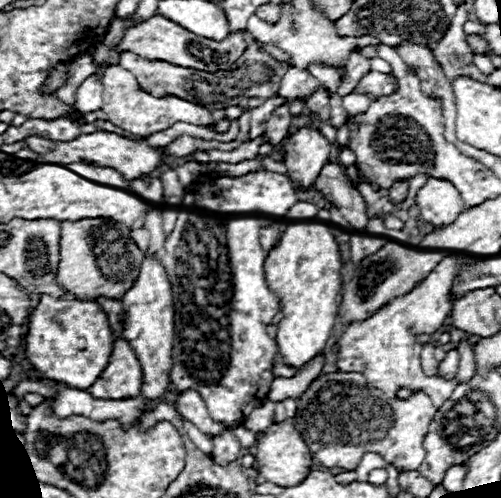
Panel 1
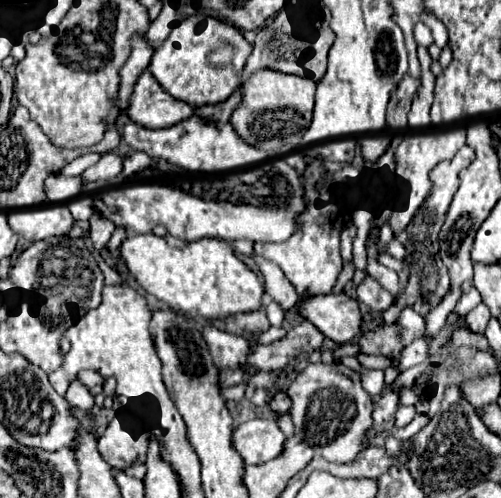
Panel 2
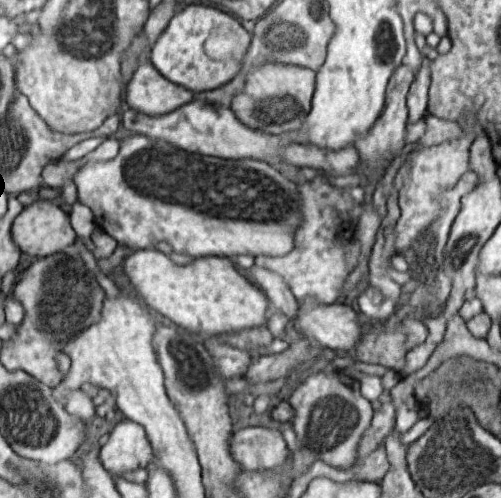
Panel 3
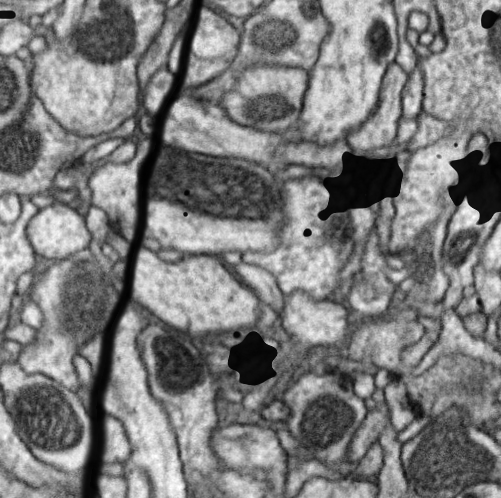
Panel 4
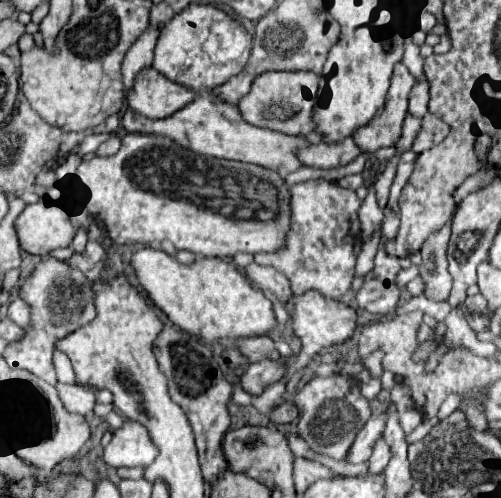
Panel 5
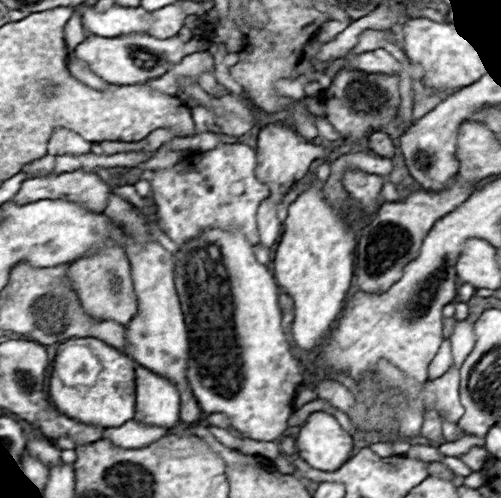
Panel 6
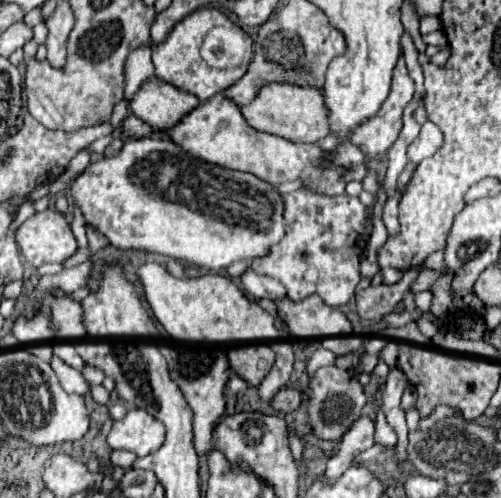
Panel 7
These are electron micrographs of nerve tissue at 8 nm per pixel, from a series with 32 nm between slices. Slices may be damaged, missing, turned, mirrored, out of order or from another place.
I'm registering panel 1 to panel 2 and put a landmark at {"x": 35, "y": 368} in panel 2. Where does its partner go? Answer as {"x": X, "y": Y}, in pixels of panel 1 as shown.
{"x": 433, "y": 420}

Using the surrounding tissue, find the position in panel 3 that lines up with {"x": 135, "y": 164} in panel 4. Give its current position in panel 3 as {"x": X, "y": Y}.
{"x": 118, "y": 160}

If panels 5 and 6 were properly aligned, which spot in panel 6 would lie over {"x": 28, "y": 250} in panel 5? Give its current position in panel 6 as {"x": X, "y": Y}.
{"x": 352, "y": 447}

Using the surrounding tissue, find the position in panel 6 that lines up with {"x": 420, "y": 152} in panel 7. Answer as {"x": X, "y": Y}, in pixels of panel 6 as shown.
{"x": 79, "y": 145}

